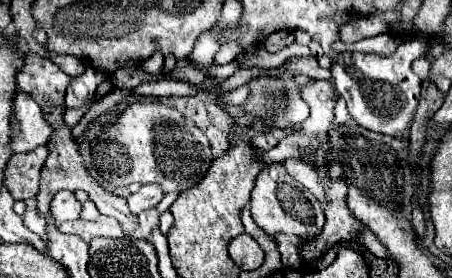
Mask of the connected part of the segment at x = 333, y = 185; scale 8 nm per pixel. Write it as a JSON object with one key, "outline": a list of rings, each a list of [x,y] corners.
{"outline":[[[319,138],[319,146],[317,146],[317,152],[323,152],[323,154],[311,154],[311,158],[303,158],[307,164],[315,166],[317,170],[317,176],[319,176],[319,182],[323,184],[325,188],[325,196],[327,196],[327,206],[325,206],[325,216],[327,216],[327,222],[323,226],[323,232],[313,240],[313,242],[307,242],[303,246],[303,258],[305,262],[311,262],[315,258],[319,258],[321,254],[325,254],[325,250],[337,242],[357,242],[359,244],[359,232],[365,230],[365,226],[351,214],[351,210],[347,208],[347,184],[341,180],[341,178],[327,178],[327,150],[331,150],[331,144],[329,144],[329,138]]]}

